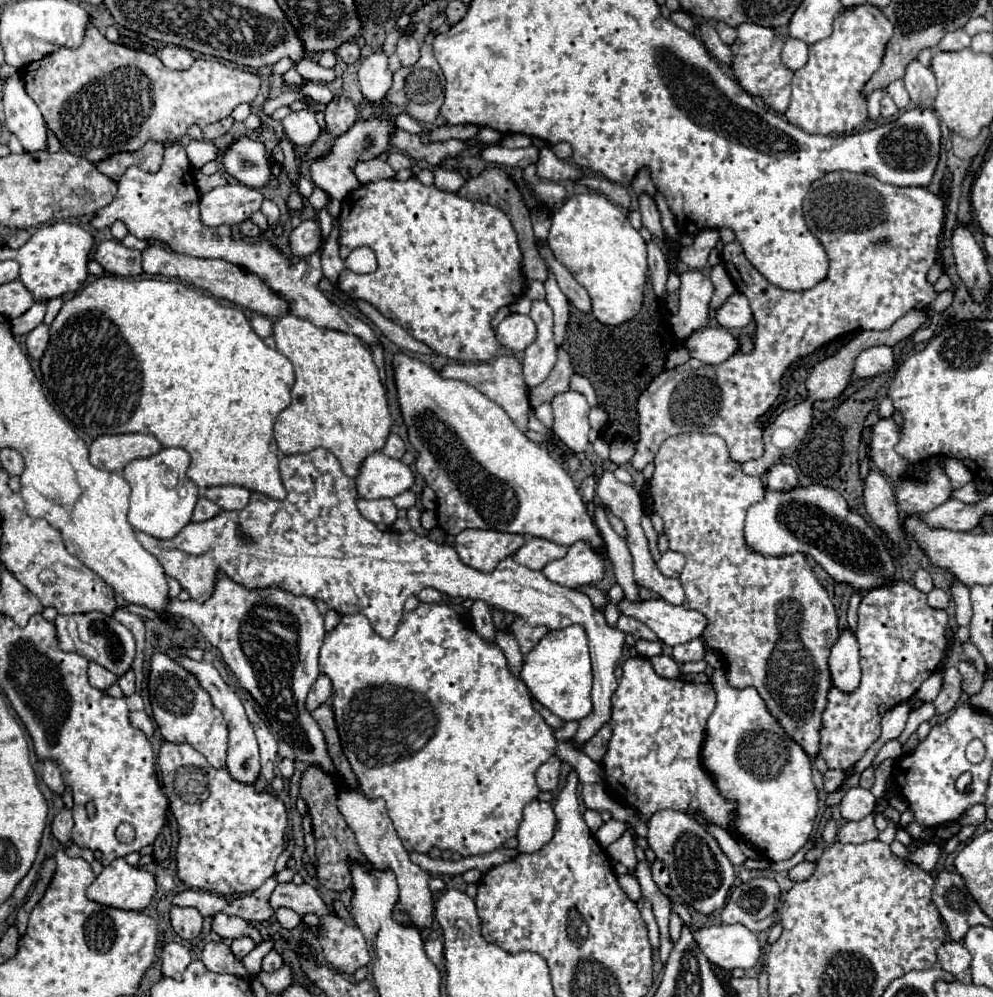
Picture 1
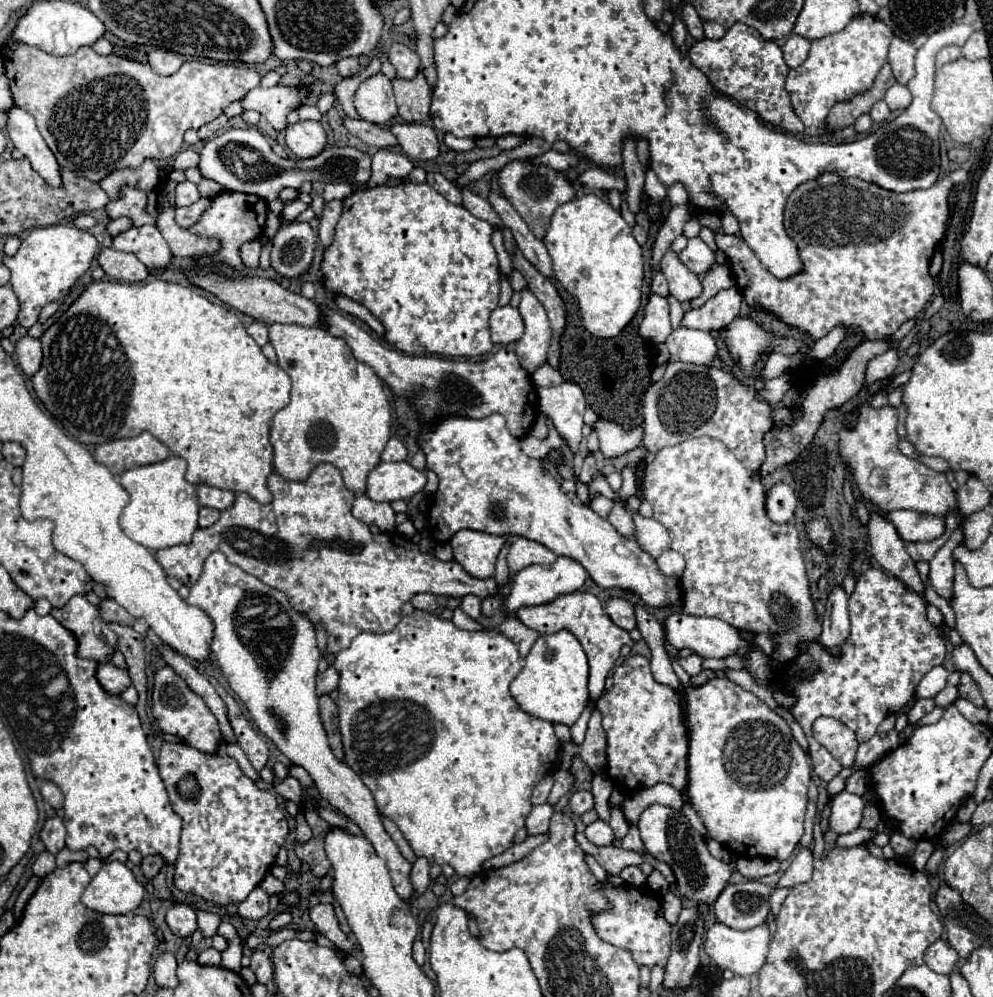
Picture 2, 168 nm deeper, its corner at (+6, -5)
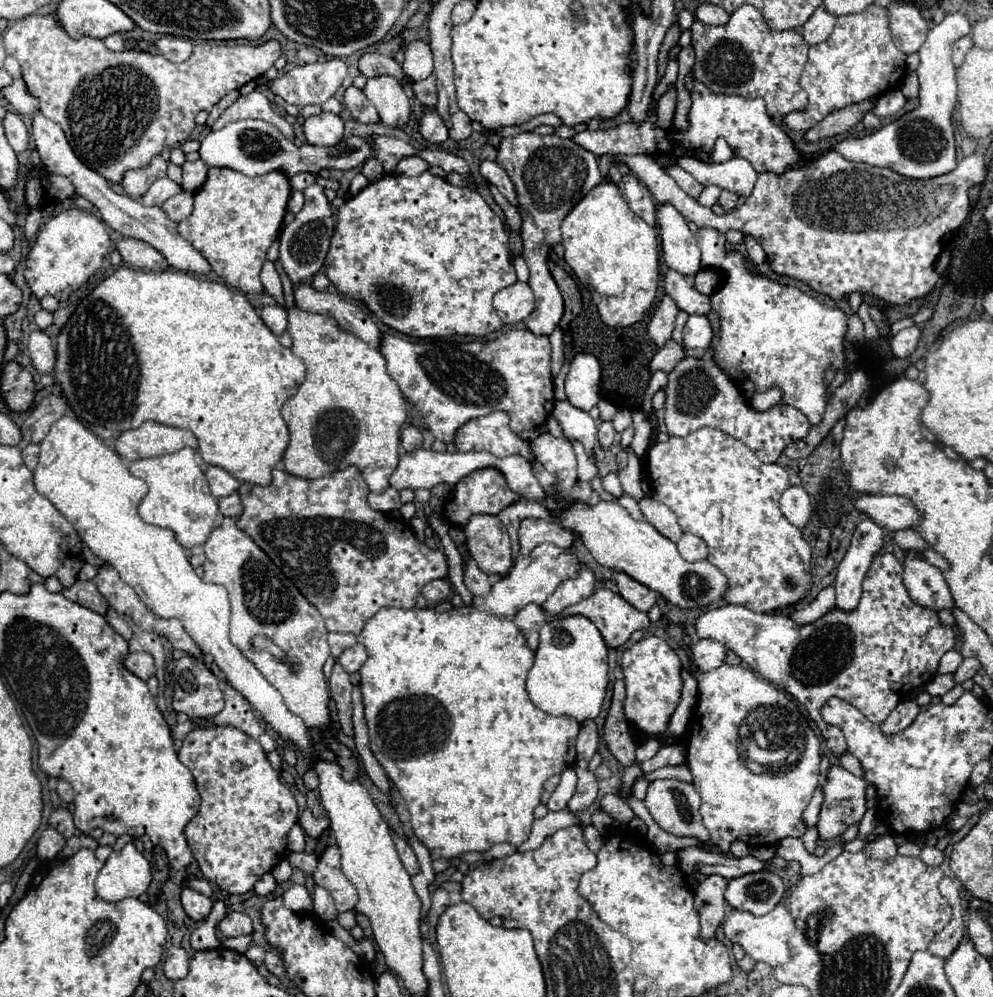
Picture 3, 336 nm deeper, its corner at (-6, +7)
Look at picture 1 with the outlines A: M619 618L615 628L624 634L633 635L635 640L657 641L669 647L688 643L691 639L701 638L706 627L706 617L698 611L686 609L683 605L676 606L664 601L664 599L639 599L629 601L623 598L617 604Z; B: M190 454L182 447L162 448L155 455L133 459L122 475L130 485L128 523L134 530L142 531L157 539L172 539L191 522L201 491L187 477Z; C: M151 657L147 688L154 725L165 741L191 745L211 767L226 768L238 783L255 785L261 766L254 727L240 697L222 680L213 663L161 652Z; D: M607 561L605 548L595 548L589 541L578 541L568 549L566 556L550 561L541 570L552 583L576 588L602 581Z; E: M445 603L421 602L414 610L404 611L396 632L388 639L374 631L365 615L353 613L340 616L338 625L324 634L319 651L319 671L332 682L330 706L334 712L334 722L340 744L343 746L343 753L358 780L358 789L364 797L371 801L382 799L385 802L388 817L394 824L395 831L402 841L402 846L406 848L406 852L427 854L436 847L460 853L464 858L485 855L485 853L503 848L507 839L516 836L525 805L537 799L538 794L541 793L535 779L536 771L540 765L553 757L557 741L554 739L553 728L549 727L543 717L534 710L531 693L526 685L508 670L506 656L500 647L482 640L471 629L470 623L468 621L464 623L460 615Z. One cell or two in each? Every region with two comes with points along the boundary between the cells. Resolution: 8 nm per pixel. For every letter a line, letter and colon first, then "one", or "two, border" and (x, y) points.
A: two, border (619, 614), (626, 614), (637, 618), (658, 639)
B: one
C: two, border (174, 655), (196, 677), (223, 716), (227, 730), (225, 767)
D: one
E: one

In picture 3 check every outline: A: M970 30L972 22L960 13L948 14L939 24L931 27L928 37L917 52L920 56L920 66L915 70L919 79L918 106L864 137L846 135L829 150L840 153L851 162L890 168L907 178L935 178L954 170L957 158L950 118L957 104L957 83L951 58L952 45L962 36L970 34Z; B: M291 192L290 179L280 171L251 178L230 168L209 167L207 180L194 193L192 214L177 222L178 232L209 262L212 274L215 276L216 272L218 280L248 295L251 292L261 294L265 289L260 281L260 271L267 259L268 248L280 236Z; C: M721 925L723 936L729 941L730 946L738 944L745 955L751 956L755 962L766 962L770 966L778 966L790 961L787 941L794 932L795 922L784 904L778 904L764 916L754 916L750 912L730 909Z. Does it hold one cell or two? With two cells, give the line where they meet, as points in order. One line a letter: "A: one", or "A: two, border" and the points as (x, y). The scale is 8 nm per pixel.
A: one
B: one
C: one

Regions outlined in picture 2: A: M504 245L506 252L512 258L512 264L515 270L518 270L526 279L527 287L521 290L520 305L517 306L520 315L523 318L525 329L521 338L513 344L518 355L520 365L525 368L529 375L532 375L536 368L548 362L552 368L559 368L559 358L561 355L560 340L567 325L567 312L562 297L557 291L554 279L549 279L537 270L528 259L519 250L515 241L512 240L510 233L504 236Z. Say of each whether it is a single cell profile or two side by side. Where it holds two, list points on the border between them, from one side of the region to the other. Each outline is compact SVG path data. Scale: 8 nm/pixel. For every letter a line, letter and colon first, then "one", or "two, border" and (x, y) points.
A: two, border (526, 287), (544, 308), (550, 324), (551, 335), (546, 353), (547, 360)

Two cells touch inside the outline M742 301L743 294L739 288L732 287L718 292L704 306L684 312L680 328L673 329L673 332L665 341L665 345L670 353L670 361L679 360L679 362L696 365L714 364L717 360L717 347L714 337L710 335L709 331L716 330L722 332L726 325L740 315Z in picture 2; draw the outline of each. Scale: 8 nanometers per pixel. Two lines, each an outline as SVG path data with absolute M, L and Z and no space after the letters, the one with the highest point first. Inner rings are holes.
M732 287L720 291L704 306L684 312L681 320L683 328L722 332L736 316L740 315L743 294Z
M690 328L673 329L665 345L671 360L696 365L711 365L717 360L717 347L709 331Z

